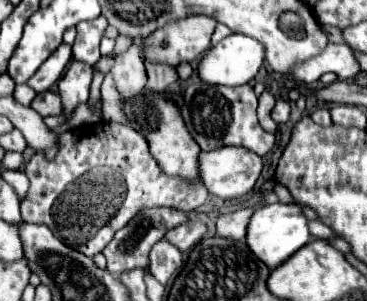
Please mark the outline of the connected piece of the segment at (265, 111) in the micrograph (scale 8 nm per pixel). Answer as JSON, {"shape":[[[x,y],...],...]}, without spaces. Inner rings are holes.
{"shape":[[[264,91],[260,97],[258,97],[258,119],[260,119],[260,125],[262,125],[262,129],[264,131],[268,131],[268,133],[276,133],[276,129],[278,129],[278,125],[272,121],[272,117],[270,117],[270,111],[272,111],[272,107],[274,107],[274,97],[272,97],[272,93],[268,93],[268,91]]]}

